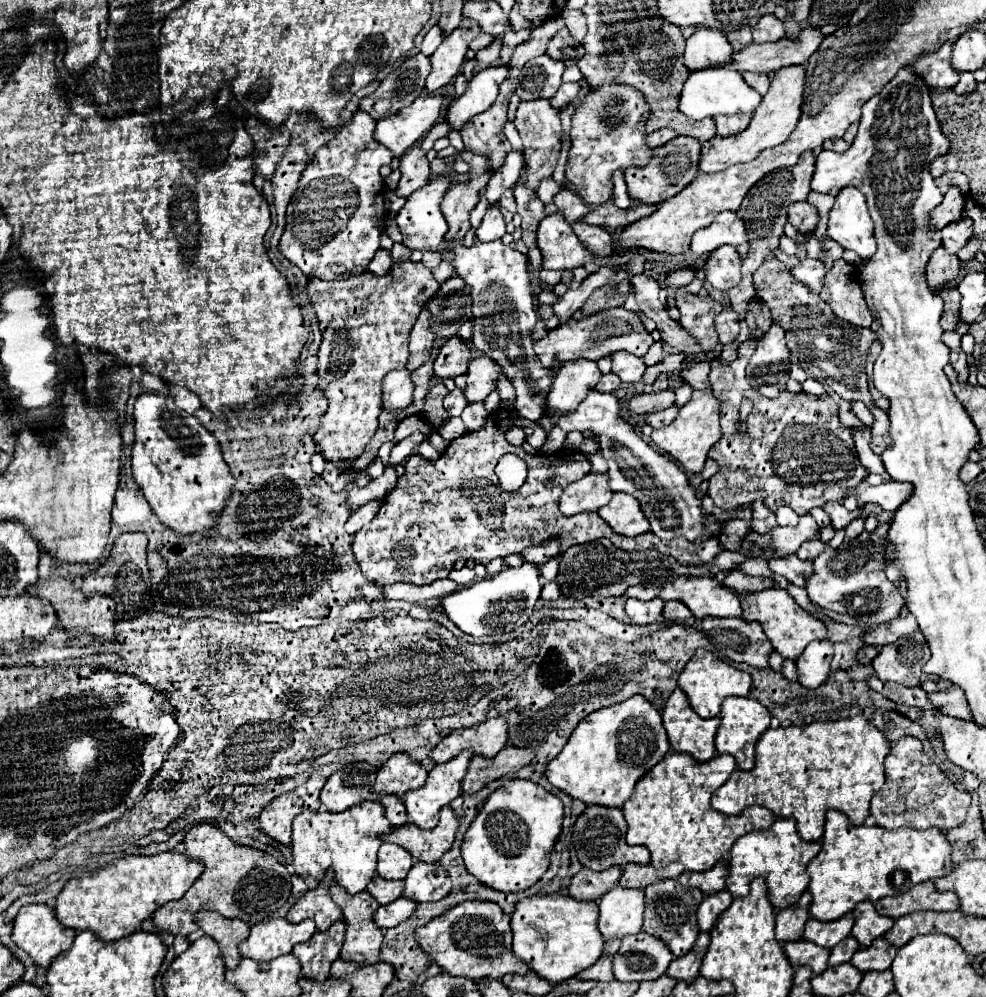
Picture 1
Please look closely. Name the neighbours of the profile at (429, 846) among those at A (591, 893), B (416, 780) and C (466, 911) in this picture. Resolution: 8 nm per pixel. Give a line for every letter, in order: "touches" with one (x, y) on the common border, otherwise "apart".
A: apart
B: apart
C: apart

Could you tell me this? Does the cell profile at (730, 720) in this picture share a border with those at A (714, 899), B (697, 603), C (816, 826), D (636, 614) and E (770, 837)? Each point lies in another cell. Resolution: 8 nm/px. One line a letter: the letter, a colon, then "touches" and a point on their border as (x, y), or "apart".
A: apart
B: apart
C: touches (754, 752)
D: apart
E: apart

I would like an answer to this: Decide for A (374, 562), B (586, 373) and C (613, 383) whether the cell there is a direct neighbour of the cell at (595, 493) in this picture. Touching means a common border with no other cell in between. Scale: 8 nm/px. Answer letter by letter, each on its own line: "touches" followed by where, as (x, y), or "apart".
A: touches (561, 494)
B: apart
C: apart

